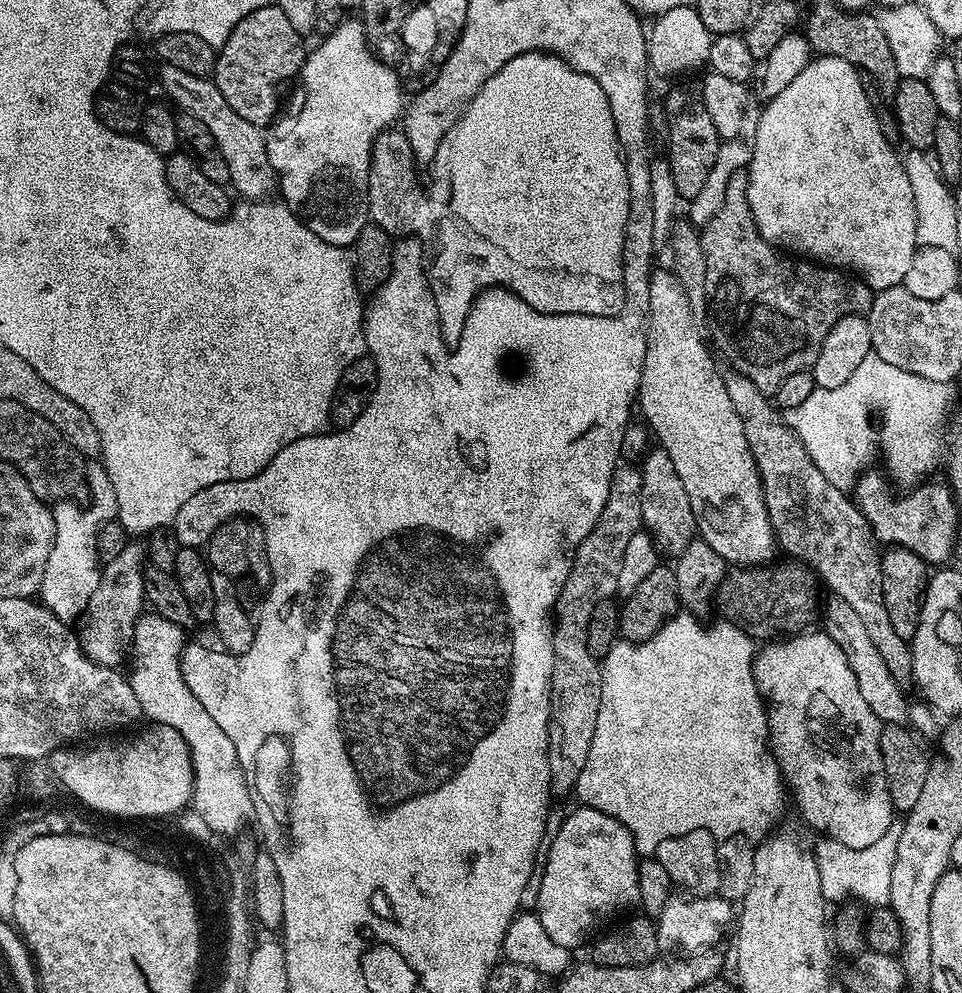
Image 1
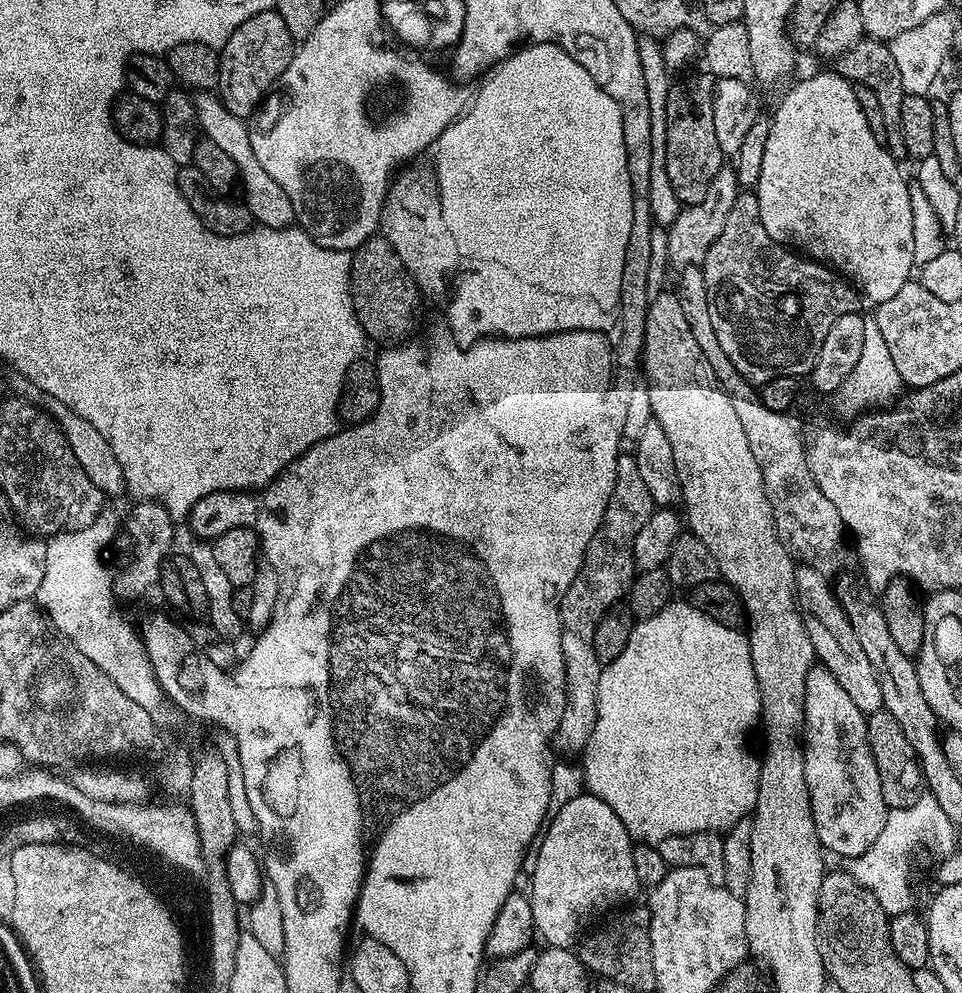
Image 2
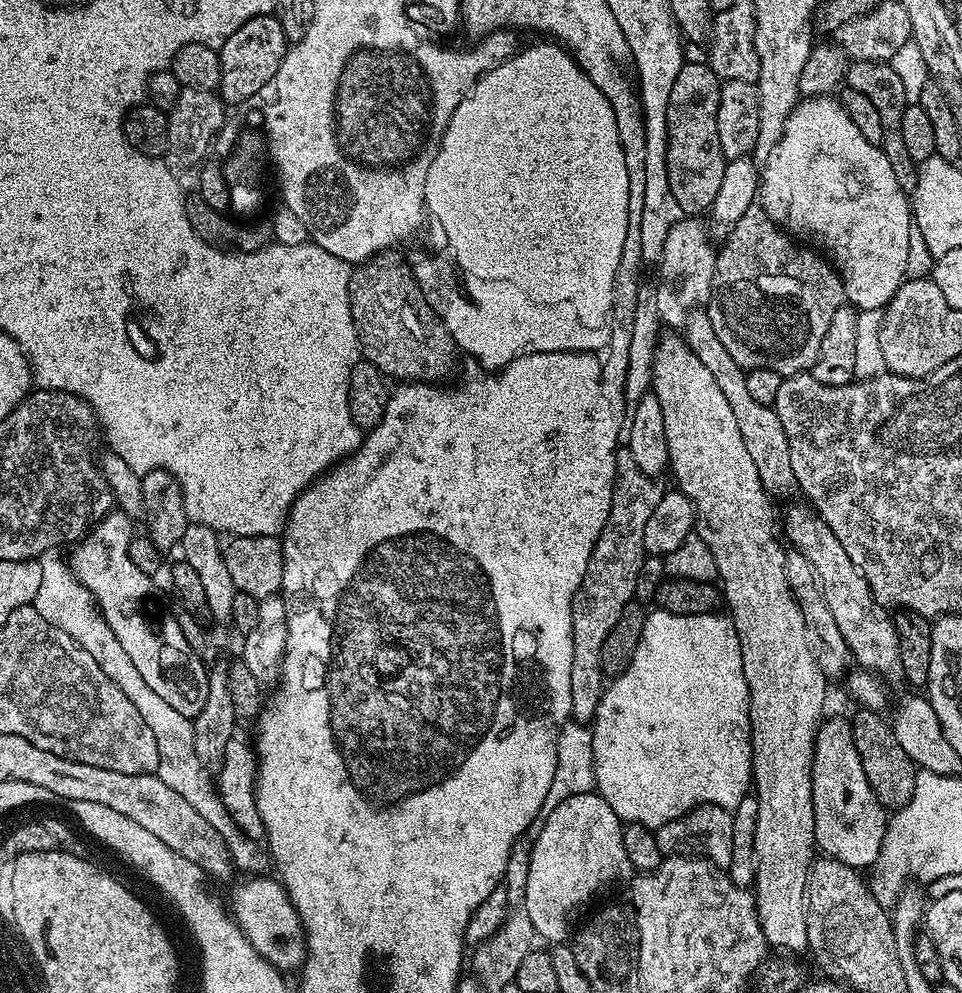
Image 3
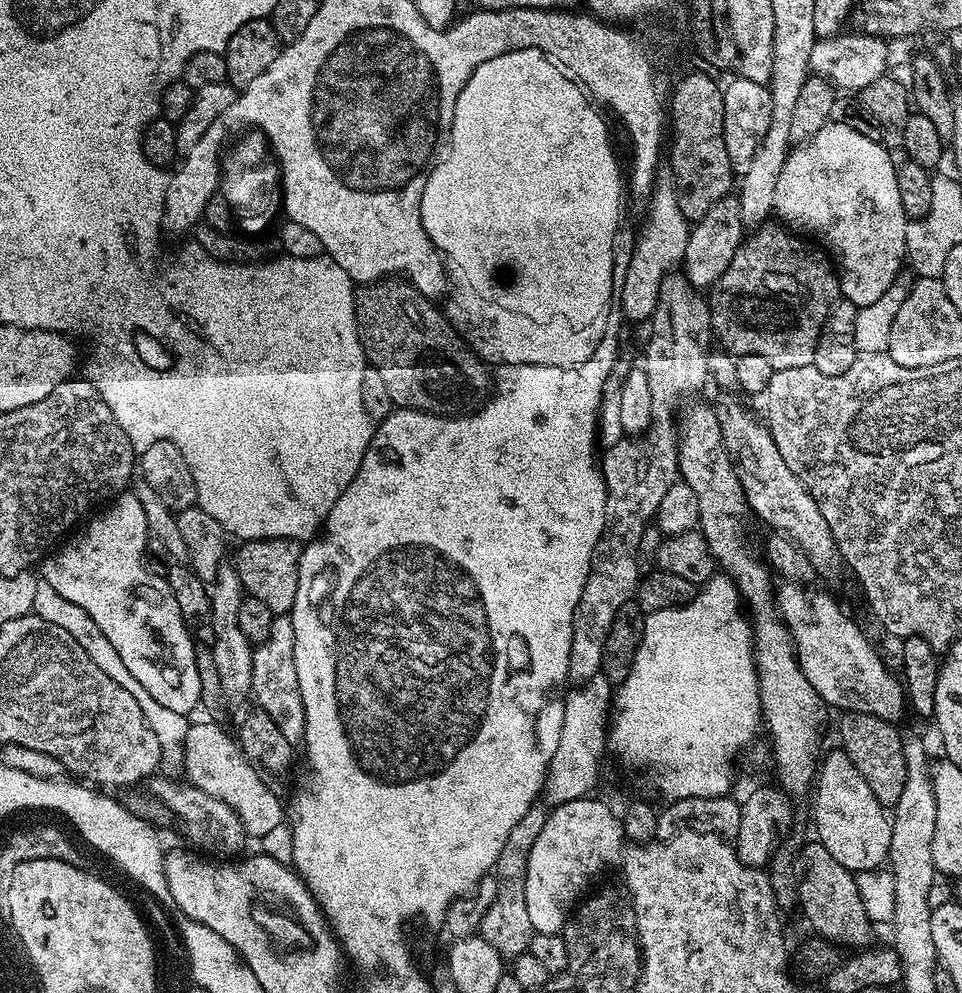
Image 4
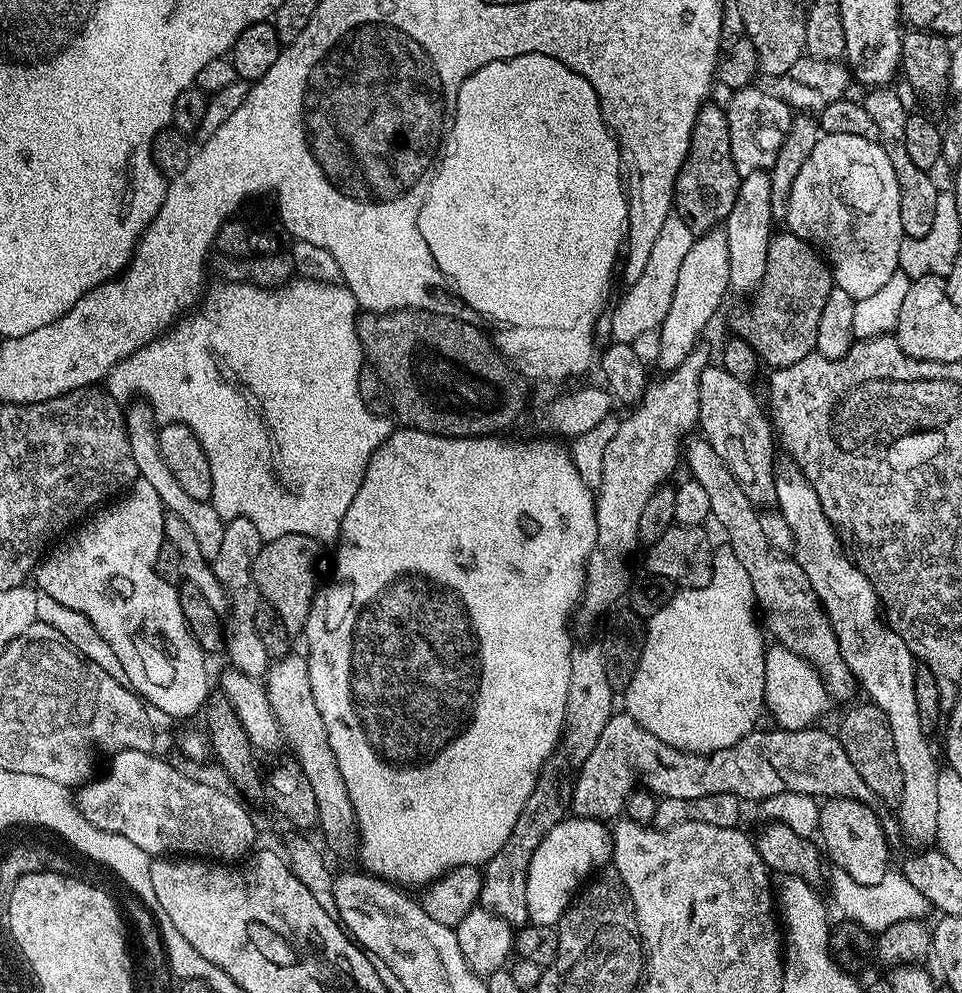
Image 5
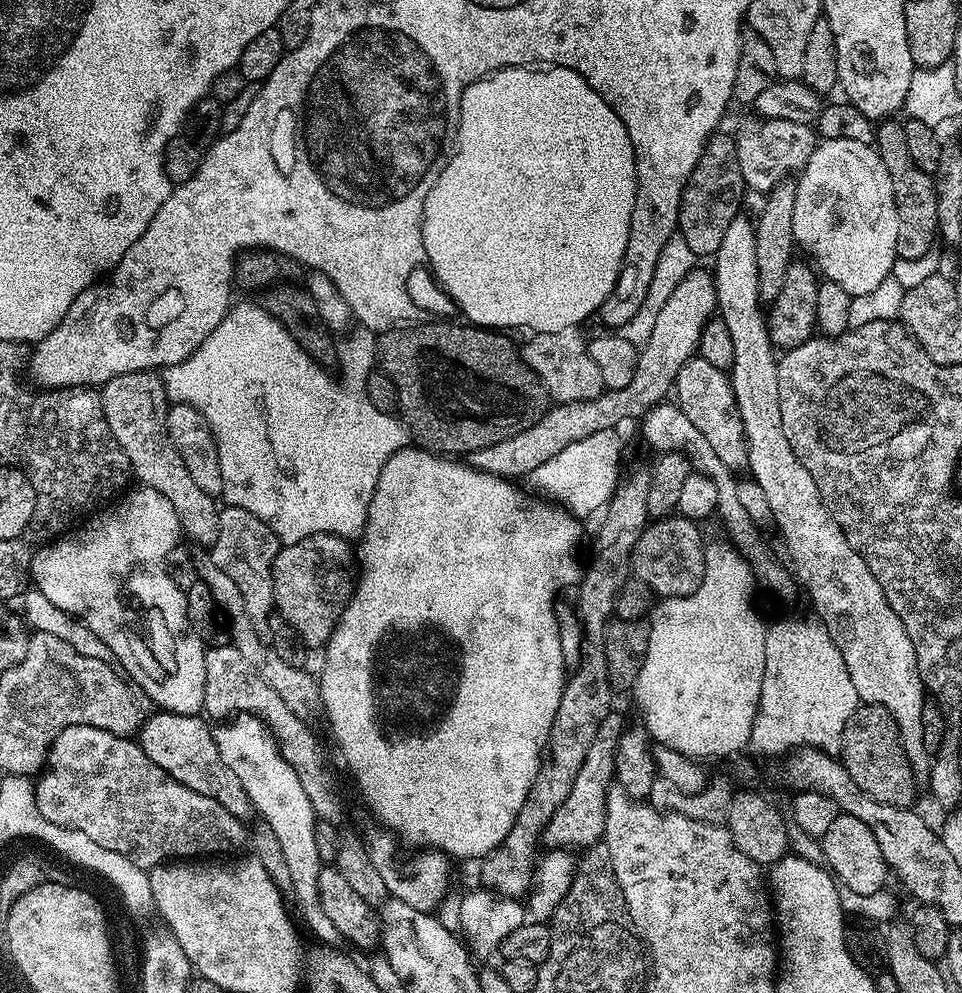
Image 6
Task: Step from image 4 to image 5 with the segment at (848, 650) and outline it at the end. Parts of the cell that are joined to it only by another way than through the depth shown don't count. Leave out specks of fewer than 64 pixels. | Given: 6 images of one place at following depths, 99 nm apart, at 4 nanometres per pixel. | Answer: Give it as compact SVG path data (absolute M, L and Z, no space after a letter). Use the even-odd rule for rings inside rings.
M700 434L685 439L682 444L682 460L685 465L688 463L687 475L696 480L698 486L705 488L706 494L710 494L712 516L728 535L727 547L732 549L734 558L742 562L742 567L750 578L750 586L754 586L756 606L767 635L771 639L773 636L772 640L777 645L786 647L812 664L837 701L851 701L851 696L858 692L858 683L844 661L840 652L840 639L832 629L828 615L820 605L820 599L810 586L802 566L798 566L791 555L770 546L762 530L757 505L746 498L745 491L735 482L727 462L718 456L710 442Z

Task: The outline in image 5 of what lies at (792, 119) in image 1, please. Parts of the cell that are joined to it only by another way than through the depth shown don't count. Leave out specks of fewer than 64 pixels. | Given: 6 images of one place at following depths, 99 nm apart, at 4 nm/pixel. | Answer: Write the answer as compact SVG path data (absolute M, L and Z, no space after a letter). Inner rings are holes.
M854 134L821 135L814 150L810 150L810 158L806 158L806 166L802 166L798 178L794 178L783 219L788 223L787 231L822 250L835 287L846 290L846 294L858 302L871 301L868 299L878 295L891 282L892 275L897 275L899 246L905 238L898 178L894 166L890 166L890 158L886 158L886 150L876 140L857 138Z

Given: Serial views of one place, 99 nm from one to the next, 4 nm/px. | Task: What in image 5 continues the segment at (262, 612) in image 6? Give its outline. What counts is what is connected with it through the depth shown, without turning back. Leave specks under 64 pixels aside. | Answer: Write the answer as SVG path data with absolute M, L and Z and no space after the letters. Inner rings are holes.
M234 518L225 523L222 546L211 561L214 574L218 582L222 582L230 605L230 615L226 620L226 657L232 663L229 665L235 671L257 678L263 677L270 667L266 646L262 646L262 638L258 638L256 633L256 615L262 601L258 586L254 582L252 563L254 558L258 558L261 543L258 530L254 530L254 522L246 518Z

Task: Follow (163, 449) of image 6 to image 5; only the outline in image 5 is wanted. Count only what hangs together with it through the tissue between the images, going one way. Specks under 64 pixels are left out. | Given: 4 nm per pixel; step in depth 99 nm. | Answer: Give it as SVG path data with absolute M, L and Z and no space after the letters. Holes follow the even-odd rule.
M146 402L139 403L132 404L129 408L127 405L124 418L124 425L128 428L130 452L134 454L134 462L136 463L139 479L150 482L150 486L154 486L154 490L158 490L158 498L162 498L165 509L168 512L178 514L178 518L182 518L182 522L186 522L186 527L193 532L202 554L206 554L206 558L212 561L218 554L218 549L222 546L222 534L224 533L226 522L218 514L218 510L211 502L190 498L190 494L186 494L186 490L182 490L182 485L178 482L178 478L174 478L170 466L166 466L166 462L160 453L158 421L152 415L152 407Z

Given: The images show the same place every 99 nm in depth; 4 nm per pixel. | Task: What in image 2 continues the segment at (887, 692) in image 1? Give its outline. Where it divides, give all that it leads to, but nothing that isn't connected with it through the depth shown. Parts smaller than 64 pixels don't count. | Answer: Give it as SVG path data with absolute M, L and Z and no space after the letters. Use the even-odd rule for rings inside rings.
M811 566L797 567L794 586L796 587L796 608L800 612L802 622L806 626L806 634L810 634L810 642L816 651L817 661L838 678L842 690L850 694L854 706L866 714L883 709L882 691L874 667L866 658L858 636L850 626L850 619L844 613L840 599L834 588L828 585L829 577Z

